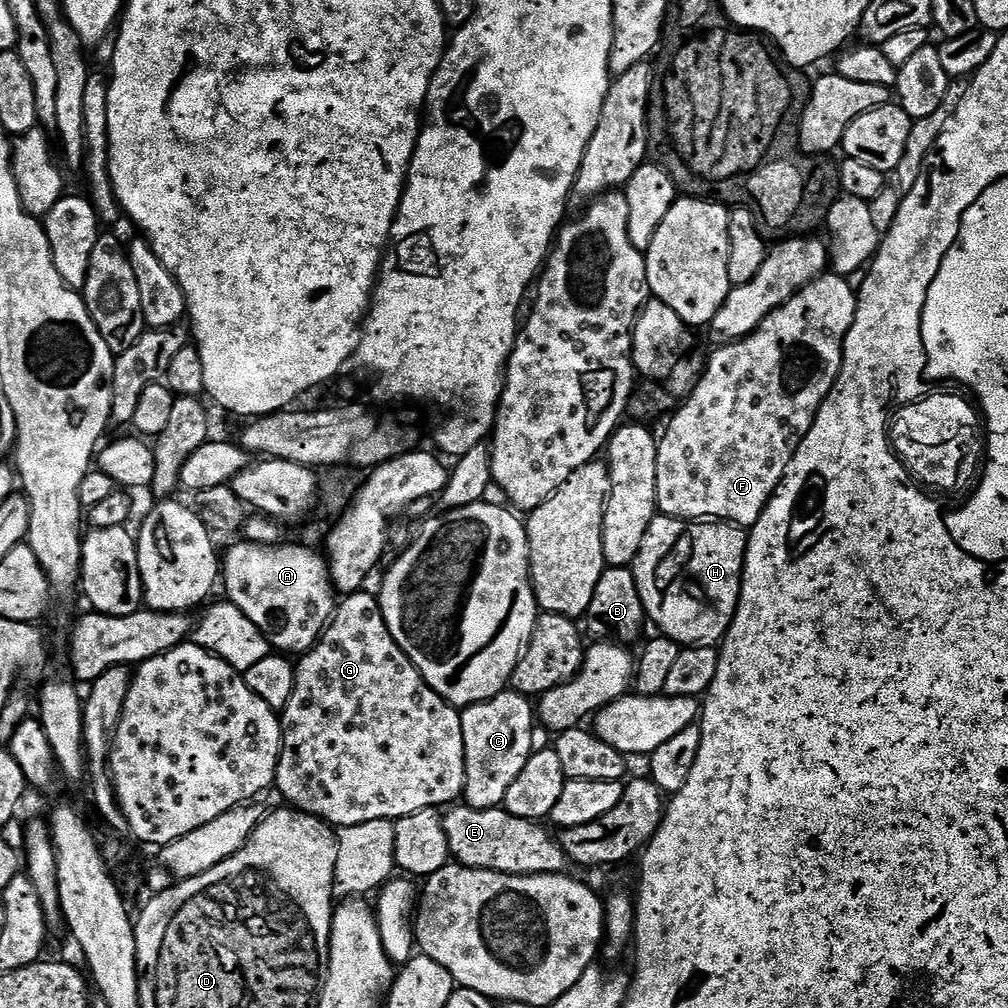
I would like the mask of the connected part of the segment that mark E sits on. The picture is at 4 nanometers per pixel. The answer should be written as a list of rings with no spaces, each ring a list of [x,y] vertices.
[[[456,806],[449,812],[452,813],[444,816],[444,829],[448,850],[455,863],[462,864],[466,868],[481,868],[511,876],[555,876],[567,869],[564,867],[569,867],[569,858],[562,850],[559,839],[555,835],[551,836],[544,829],[543,823],[514,818],[514,814],[504,811],[503,807],[478,810],[467,806]]]

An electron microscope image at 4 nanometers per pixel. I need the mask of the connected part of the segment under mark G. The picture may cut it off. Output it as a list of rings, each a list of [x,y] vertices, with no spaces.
[[[368,590],[347,593],[337,603],[336,612],[328,629],[320,636],[309,652],[299,657],[296,664],[296,685],[294,694],[290,694],[290,702],[280,716],[282,735],[280,738],[280,757],[276,767],[275,791],[280,791],[285,796],[287,803],[302,812],[311,812],[320,820],[335,826],[337,829],[358,826],[360,823],[377,821],[378,819],[401,820],[403,816],[418,814],[418,810],[427,808],[443,809],[444,804],[452,806],[463,797],[464,783],[466,782],[466,762],[464,761],[464,743],[462,742],[462,722],[460,712],[453,708],[448,701],[441,698],[431,686],[422,678],[422,674],[410,662],[410,658],[394,642],[390,630],[386,626],[386,618],[380,609],[379,599],[372,596]]]

